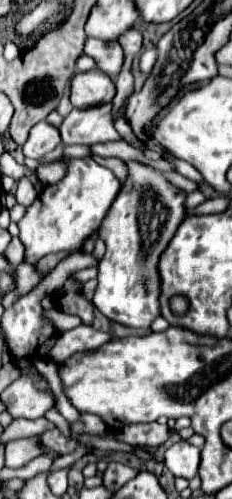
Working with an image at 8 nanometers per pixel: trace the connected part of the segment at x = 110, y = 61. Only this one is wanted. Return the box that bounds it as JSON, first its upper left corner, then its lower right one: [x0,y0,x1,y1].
[83,39,123,79]

